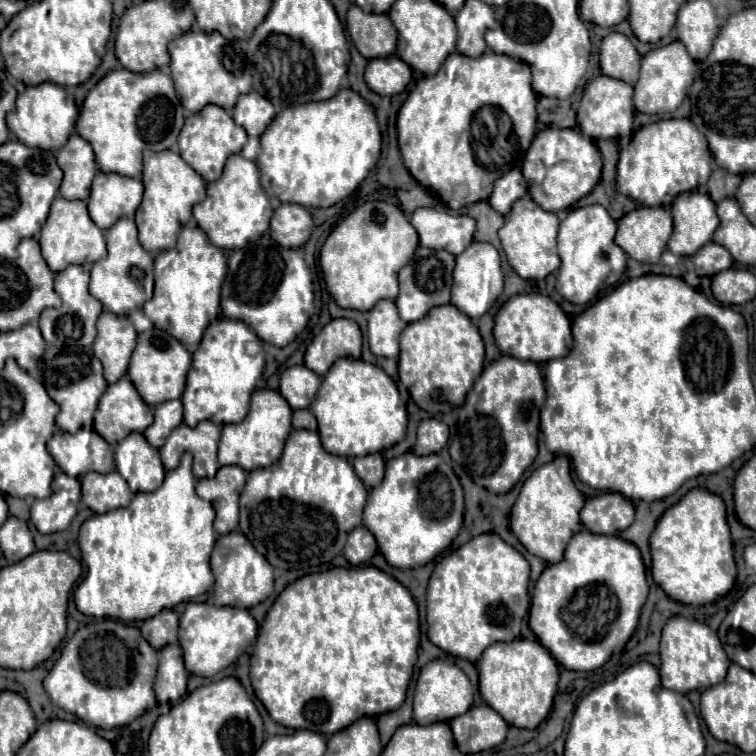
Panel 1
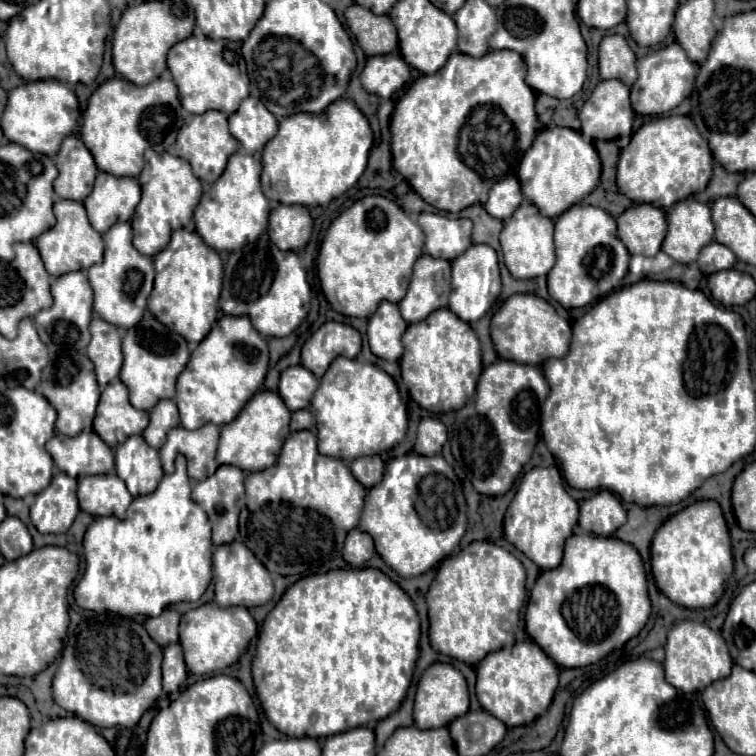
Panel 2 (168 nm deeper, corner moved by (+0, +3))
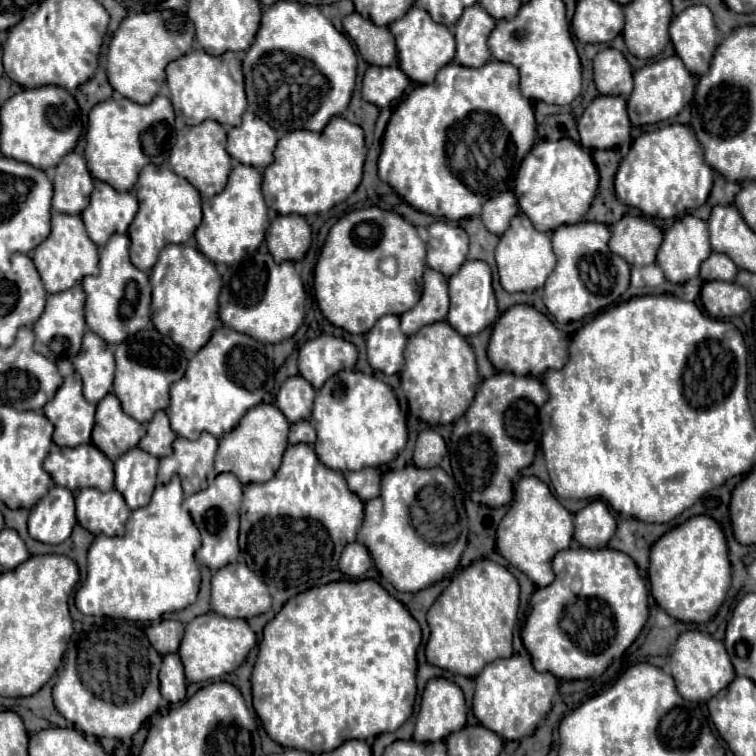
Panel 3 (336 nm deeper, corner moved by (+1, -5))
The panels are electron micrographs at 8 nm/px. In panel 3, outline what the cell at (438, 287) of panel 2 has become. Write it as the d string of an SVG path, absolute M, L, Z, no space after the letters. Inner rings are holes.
M430 267L424 271L420 301L400 315L400 329L410 337L432 321L444 321L448 313L448 279Z

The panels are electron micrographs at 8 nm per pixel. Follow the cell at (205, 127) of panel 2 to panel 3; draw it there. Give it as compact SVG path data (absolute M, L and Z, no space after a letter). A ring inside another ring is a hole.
M204 121L196 127L184 127L178 133L168 163L176 175L188 179L204 197L212 197L220 193L226 185L232 167L232 159L226 153L226 127L220 125L218 121Z

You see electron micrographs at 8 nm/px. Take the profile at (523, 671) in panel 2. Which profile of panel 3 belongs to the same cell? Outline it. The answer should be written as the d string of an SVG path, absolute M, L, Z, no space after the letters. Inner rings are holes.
M526 651L514 653L508 659L500 659L492 665L486 665L474 681L476 691L472 699L472 709L476 719L486 729L500 733L500 737L508 741L522 739L534 733L538 723L552 709L552 697L558 691L558 679L552 677L552 673L538 673L532 667L530 655Z

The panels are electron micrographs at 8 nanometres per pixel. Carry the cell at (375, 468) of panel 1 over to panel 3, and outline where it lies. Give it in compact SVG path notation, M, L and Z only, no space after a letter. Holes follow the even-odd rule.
M374 467L346 473L346 481L352 493L356 493L362 501L374 499L380 493L380 471Z

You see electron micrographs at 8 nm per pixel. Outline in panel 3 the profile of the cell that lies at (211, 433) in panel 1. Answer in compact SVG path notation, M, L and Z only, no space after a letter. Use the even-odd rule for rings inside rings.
M202 433L196 441L178 437L172 443L172 455L160 459L158 483L168 483L174 473L182 479L184 495L192 495L206 487L206 477L214 467L214 455L218 439L210 433Z

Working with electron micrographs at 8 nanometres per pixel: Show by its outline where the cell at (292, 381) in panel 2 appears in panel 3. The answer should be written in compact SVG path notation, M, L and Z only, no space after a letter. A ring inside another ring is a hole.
M296 375L282 383L276 395L276 407L288 417L290 423L296 423L310 417L314 395L314 387L308 381L304 381L304 377Z

